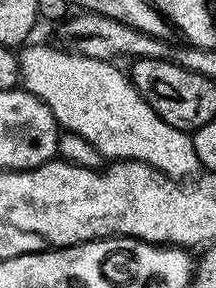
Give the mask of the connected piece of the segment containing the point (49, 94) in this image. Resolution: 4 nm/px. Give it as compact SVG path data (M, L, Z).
M30 41L18 51L20 61L20 73L22 74L20 83L25 90L31 91L37 99L54 115L54 120L58 123L62 131L80 133L84 141L89 141L96 148L106 161L121 161L131 159L146 163L150 167L163 171L165 175L175 177L190 177L199 170L194 140L186 131L176 129L168 125L140 97L140 93L134 88L134 82L125 70L117 67L117 62L111 60L98 60L96 57L78 55L62 45L53 47L50 43L34 43Z

